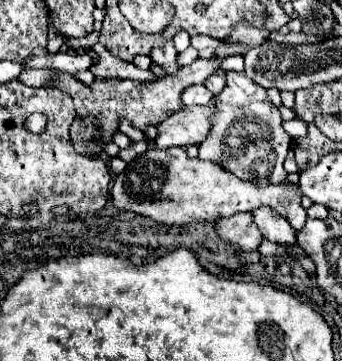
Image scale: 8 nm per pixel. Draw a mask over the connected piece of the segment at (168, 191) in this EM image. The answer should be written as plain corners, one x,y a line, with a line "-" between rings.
149,148
143,158
133,160
129,164
129,170
117,174
113,182
113,204
119,210
131,210
163,224
213,222
215,218
249,212
257,206
271,206
299,232
307,222
307,212
301,206
301,196
303,194
299,186
291,182
267,186
263,190
255,188
253,184
239,180
213,162
189,158
185,148

